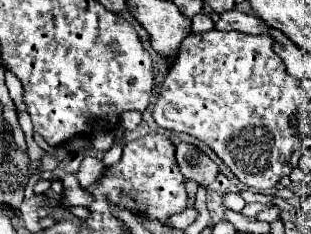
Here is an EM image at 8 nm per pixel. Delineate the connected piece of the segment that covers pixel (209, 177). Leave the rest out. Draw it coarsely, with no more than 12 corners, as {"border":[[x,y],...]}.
{"border":[[177,145],[183,177],[201,187],[219,175],[217,165],[197,147]]}

